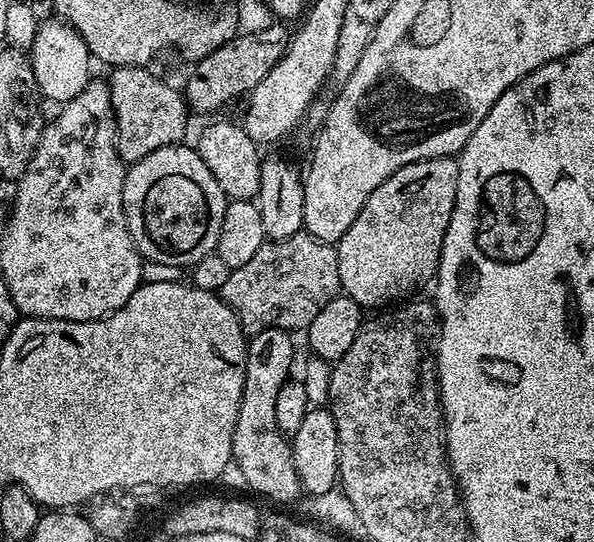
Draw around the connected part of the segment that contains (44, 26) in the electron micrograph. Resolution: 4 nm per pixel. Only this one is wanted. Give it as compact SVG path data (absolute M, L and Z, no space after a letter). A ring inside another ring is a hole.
M58 17L50 18L44 18L35 28L35 35L31 38L29 58L40 96L44 100L52 99L55 105L62 105L73 101L77 93L86 89L92 78L91 71L87 68L89 52L85 41L71 26Z

